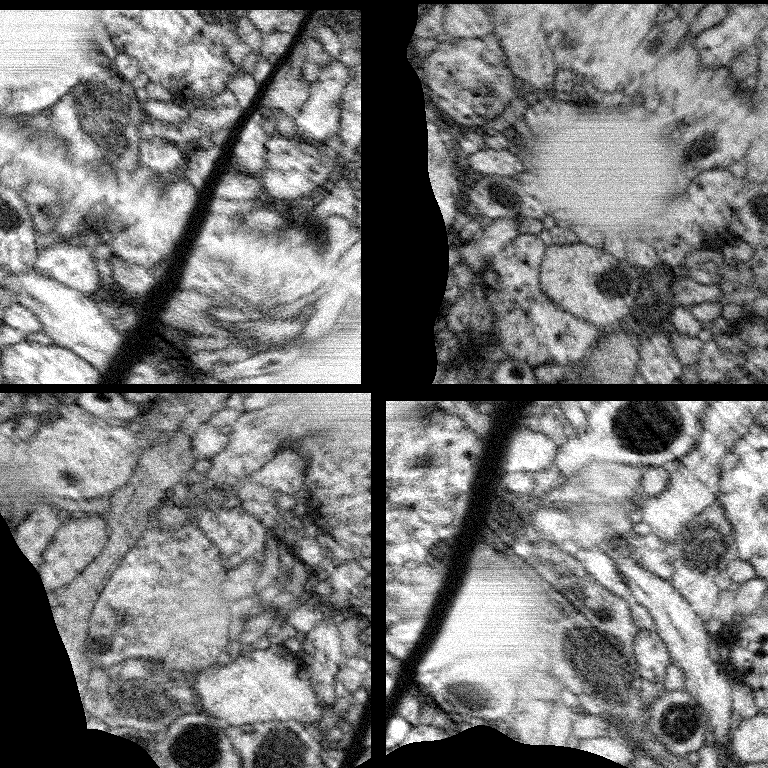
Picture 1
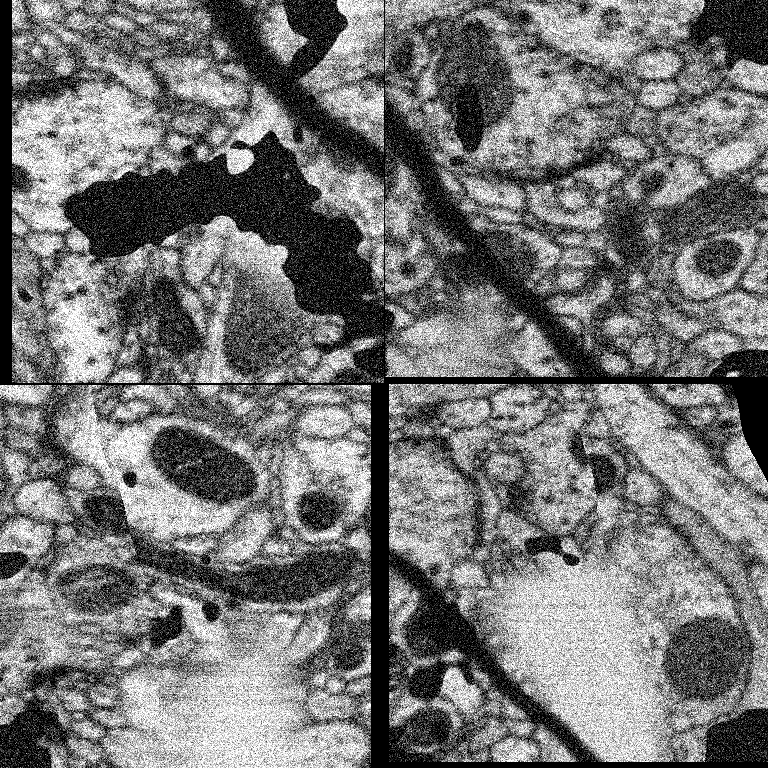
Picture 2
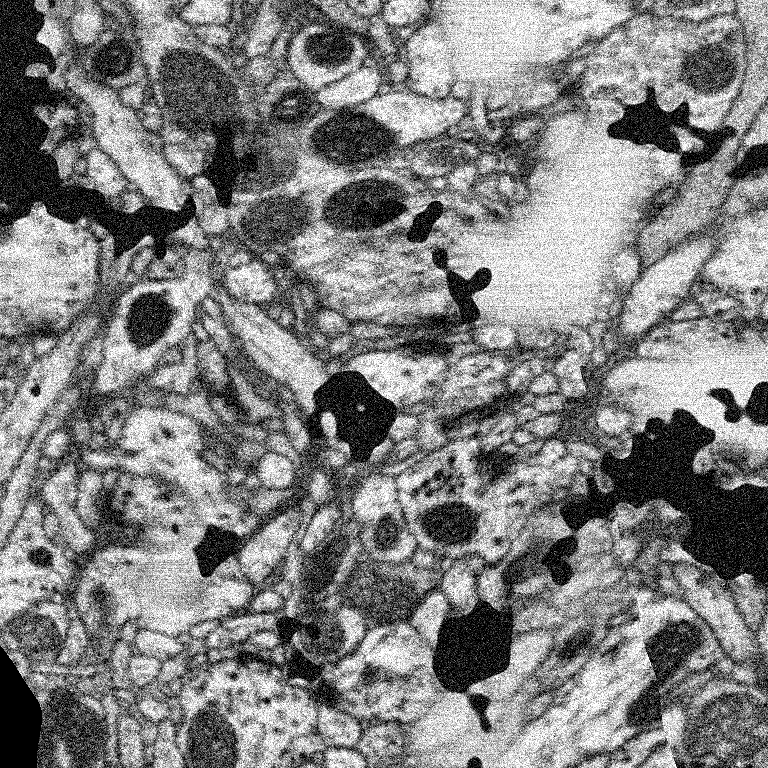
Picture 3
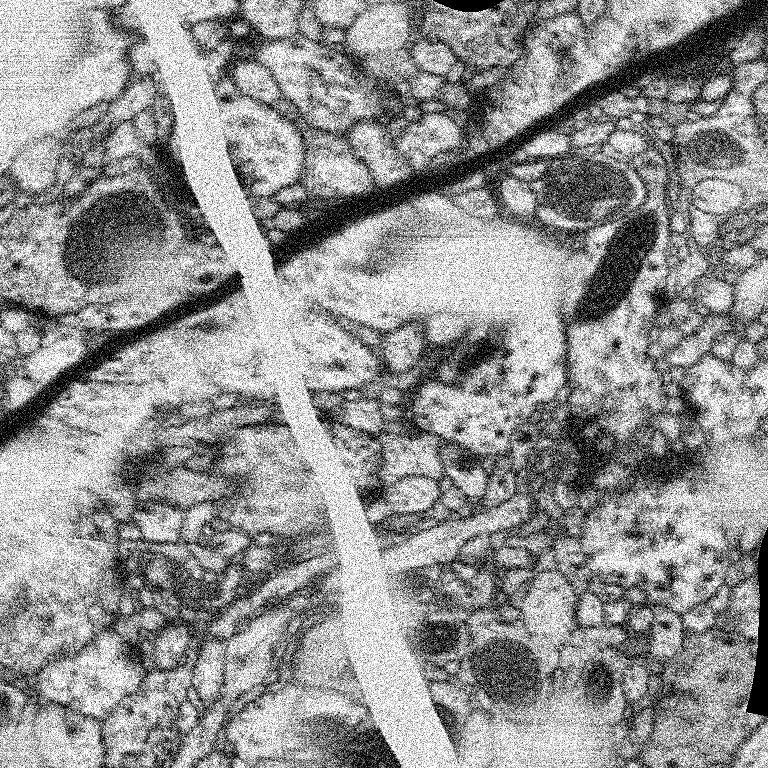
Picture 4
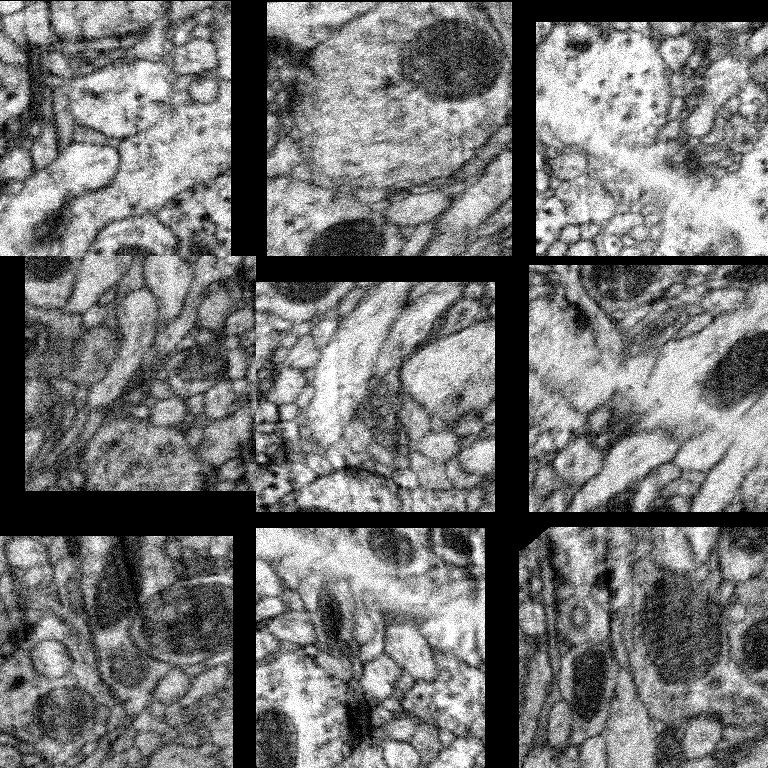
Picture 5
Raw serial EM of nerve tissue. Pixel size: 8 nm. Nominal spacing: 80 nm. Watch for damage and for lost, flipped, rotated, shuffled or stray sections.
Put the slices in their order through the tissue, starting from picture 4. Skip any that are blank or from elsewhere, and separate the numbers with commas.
4, 5, 2, 3, 1

